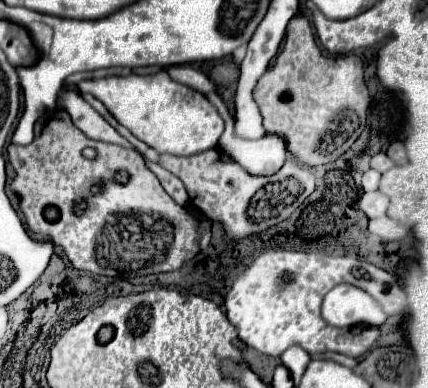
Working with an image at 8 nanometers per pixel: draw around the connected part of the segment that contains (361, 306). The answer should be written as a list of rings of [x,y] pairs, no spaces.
[[[353,285],[333,287],[321,305],[321,317],[329,325],[353,327],[353,325],[373,325],[385,323],[387,313],[361,289]]]

